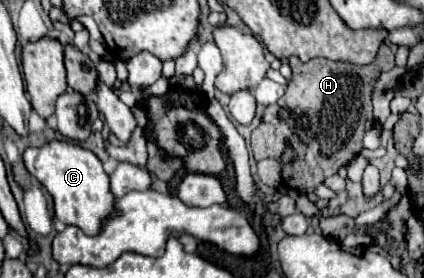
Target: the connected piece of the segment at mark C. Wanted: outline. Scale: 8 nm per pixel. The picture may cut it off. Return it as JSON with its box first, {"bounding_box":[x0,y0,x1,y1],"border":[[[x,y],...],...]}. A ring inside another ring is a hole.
{"bounding_box":[22,140,114,234],"border":[[[50,140],[40,148],[26,148],[22,154],[24,168],[46,188],[46,192],[52,196],[54,202],[54,216],[62,220],[64,224],[80,226],[86,234],[96,234],[100,230],[100,224],[104,218],[114,214],[114,196],[110,192],[110,178],[102,168],[102,162],[92,154],[90,150],[82,148],[80,144],[72,144],[66,140]]]}

